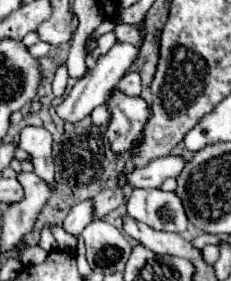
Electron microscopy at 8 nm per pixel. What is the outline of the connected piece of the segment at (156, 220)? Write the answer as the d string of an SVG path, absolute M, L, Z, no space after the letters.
M135 188L127 200L127 214L167 232L183 232L189 224L181 198L161 188Z

